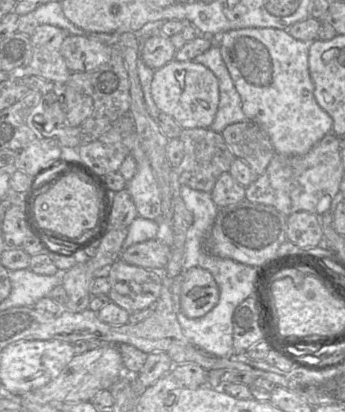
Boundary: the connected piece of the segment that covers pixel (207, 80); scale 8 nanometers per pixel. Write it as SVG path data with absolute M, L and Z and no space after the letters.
M176 59L154 71L151 94L159 111L171 116L182 129L209 128L220 99L218 79L209 68L195 61Z

